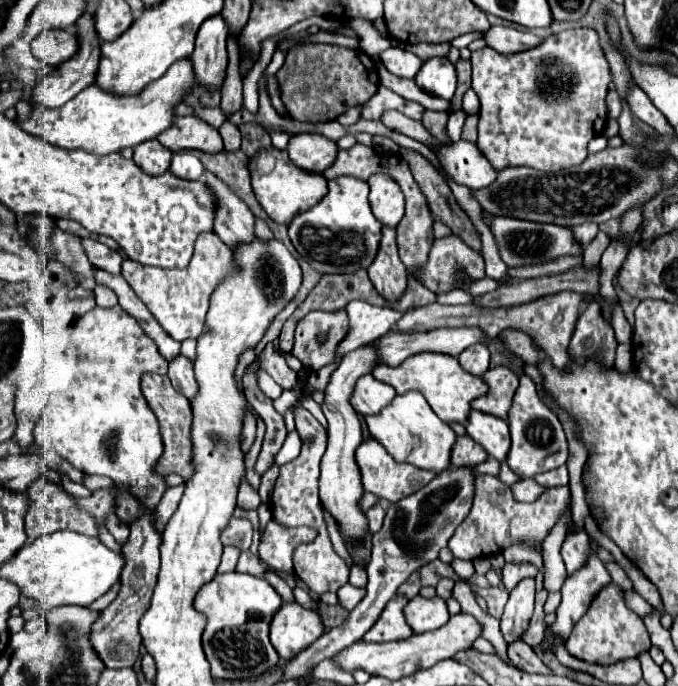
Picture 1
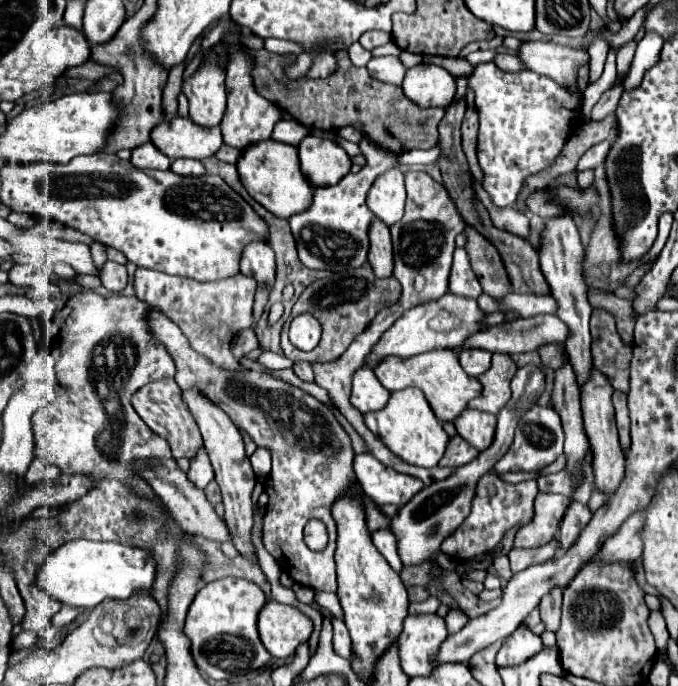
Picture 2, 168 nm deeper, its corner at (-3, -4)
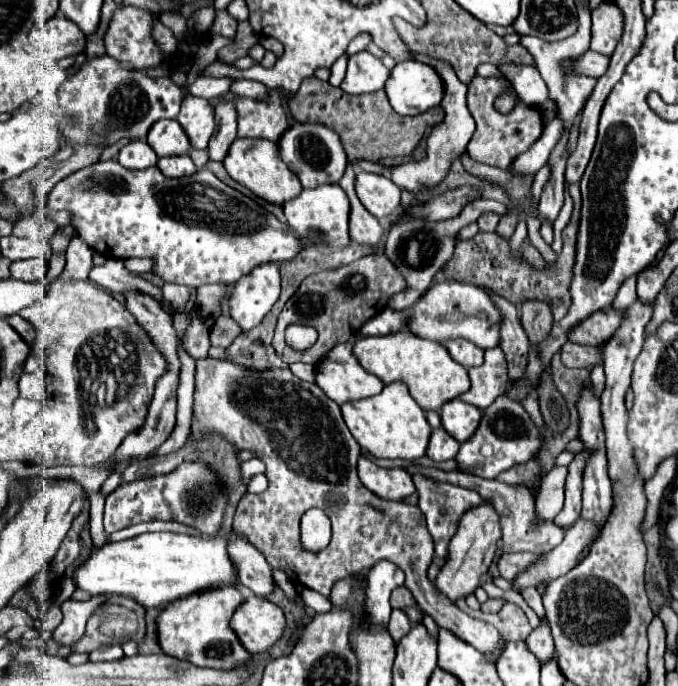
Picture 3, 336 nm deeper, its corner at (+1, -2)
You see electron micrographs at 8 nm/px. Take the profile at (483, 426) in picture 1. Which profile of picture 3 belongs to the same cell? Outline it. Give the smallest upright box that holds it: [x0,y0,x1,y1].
[441,398,481,442]

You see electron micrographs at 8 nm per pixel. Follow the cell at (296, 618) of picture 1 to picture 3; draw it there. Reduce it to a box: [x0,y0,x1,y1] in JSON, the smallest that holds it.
[231,596,287,654]

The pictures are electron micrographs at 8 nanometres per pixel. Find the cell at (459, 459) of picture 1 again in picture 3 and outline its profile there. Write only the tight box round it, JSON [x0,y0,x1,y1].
[427,428,459,462]

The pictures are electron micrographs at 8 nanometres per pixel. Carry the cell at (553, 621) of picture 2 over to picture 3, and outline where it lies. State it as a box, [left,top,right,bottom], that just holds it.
[527,620,555,664]

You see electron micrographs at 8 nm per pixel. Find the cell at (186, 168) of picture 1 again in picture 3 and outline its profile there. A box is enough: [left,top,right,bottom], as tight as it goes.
[157,154,197,178]

